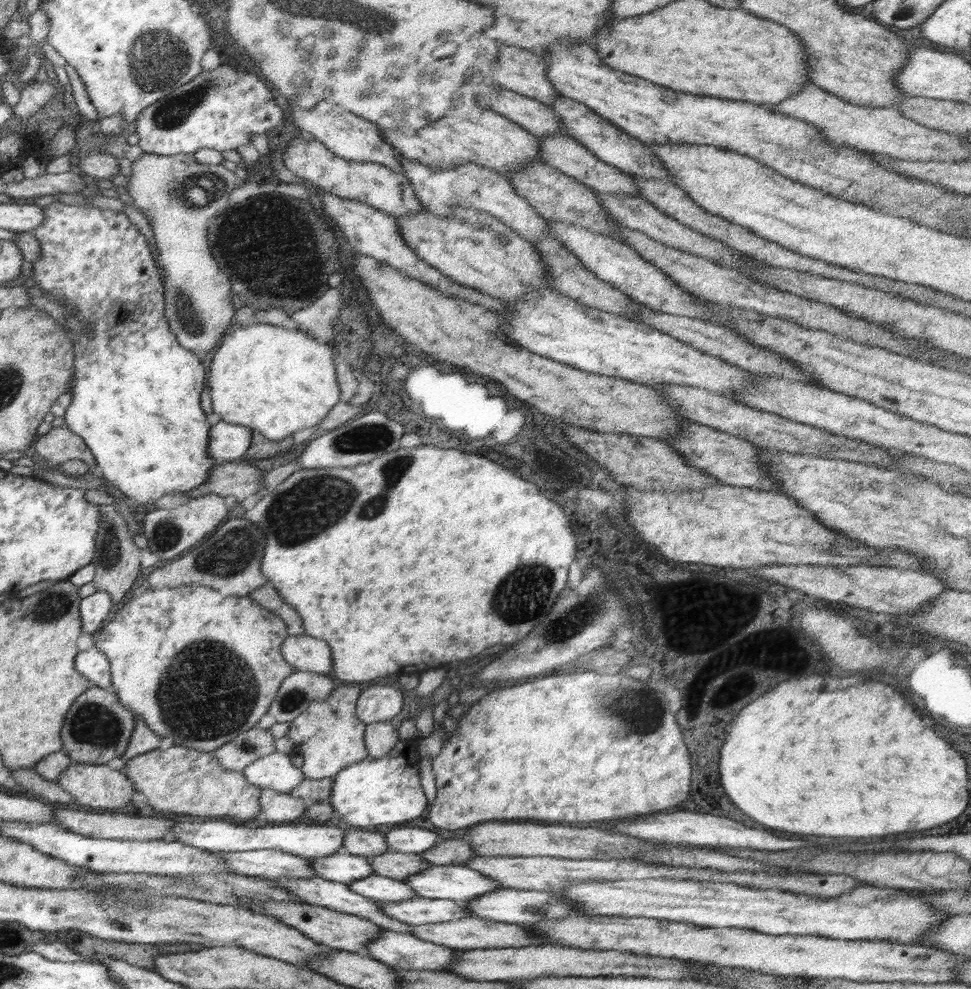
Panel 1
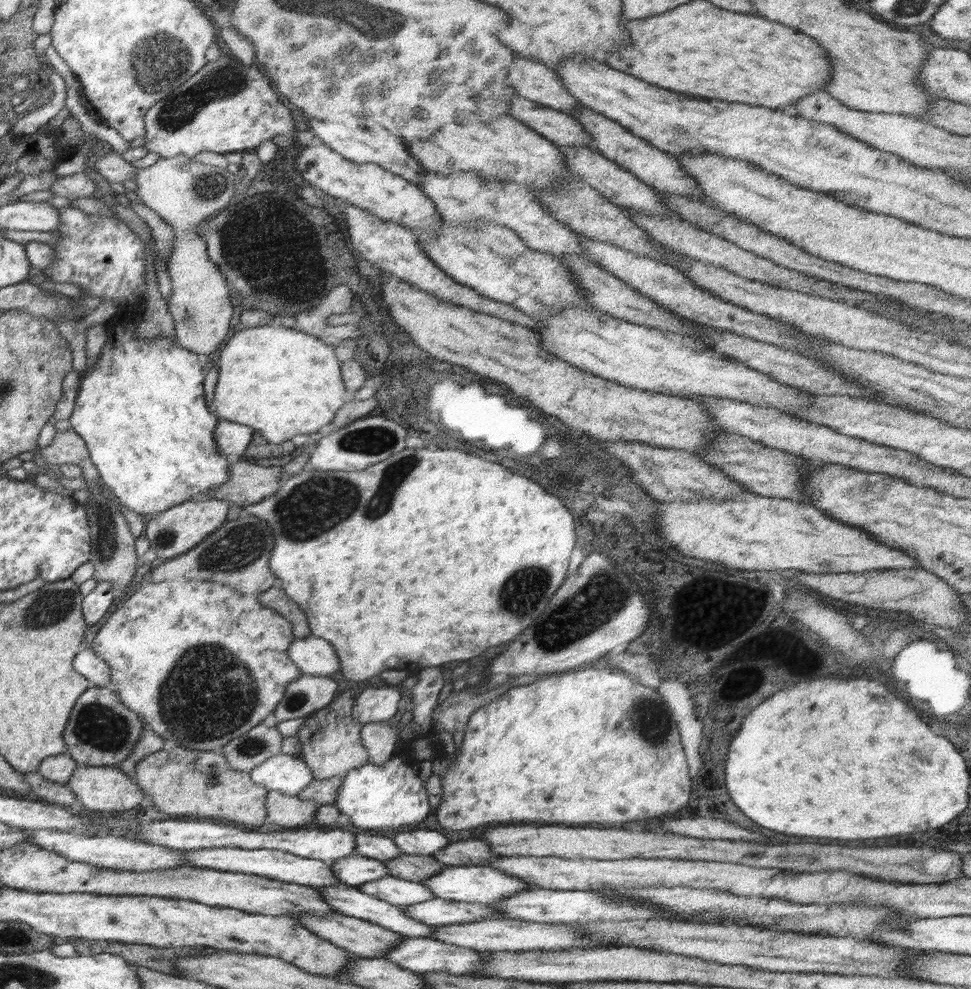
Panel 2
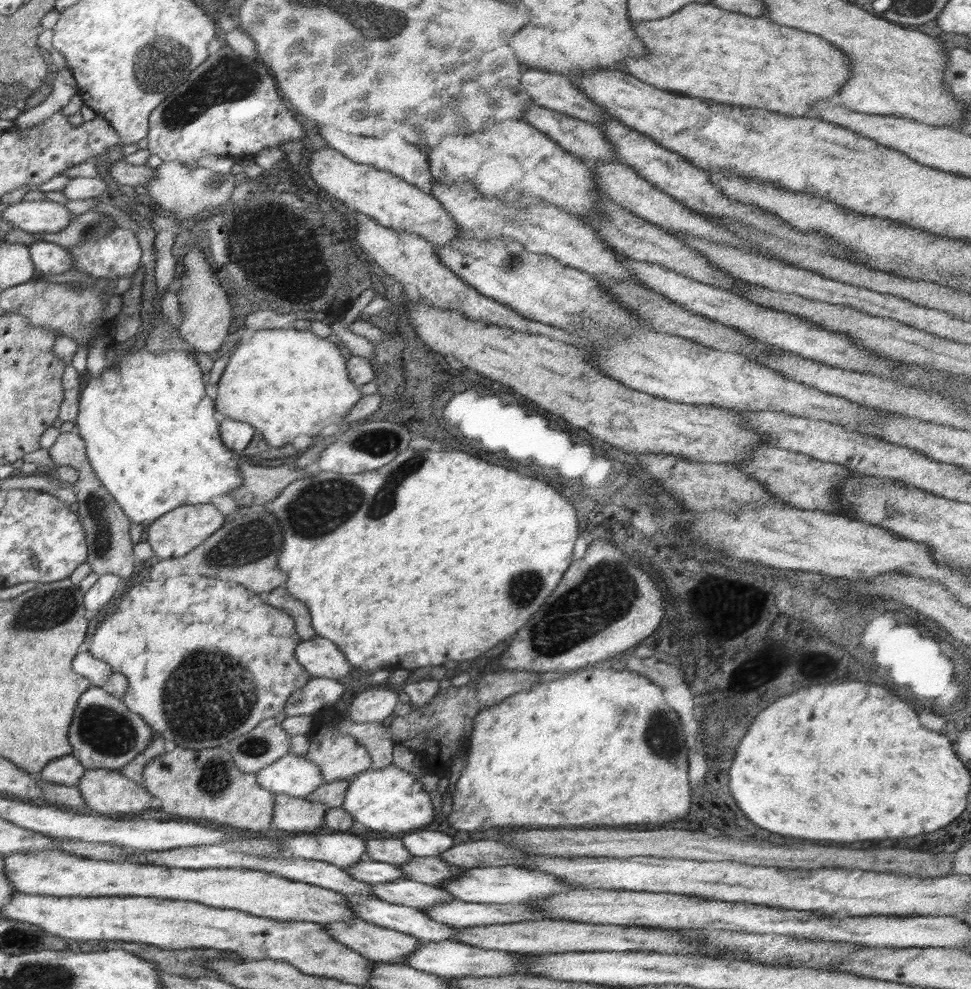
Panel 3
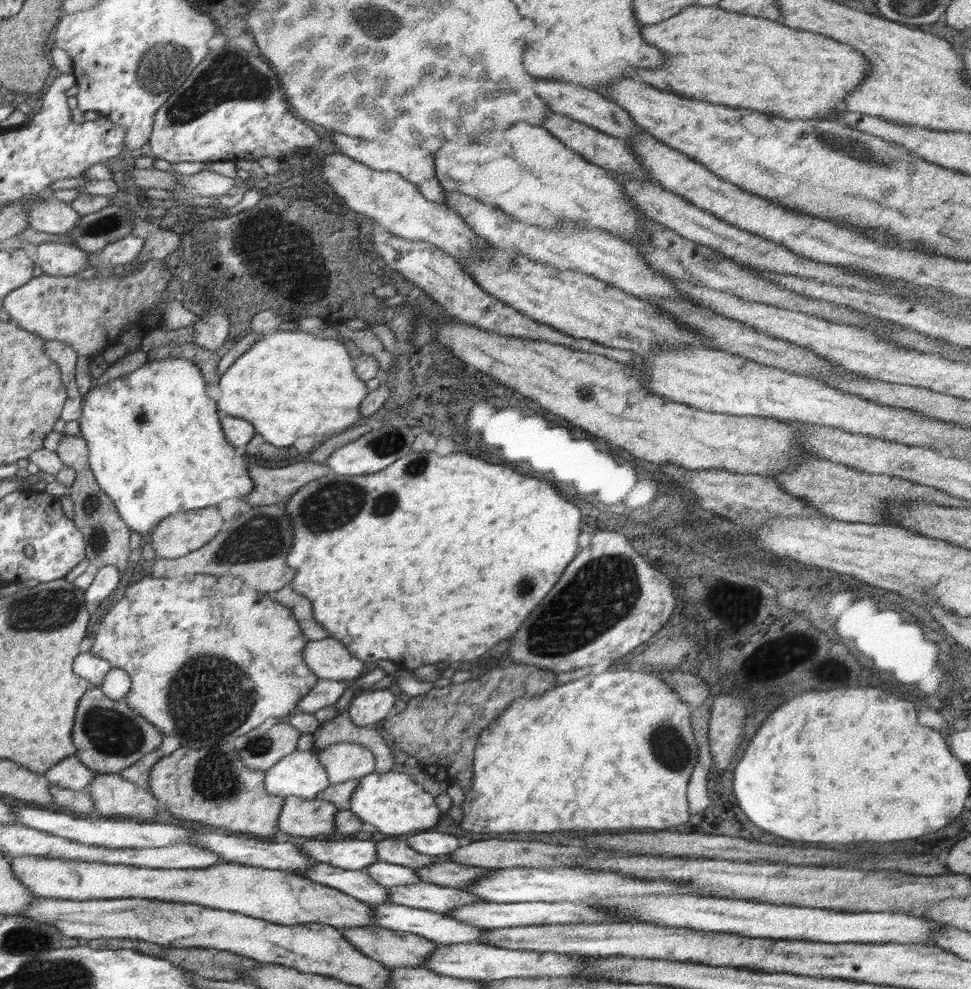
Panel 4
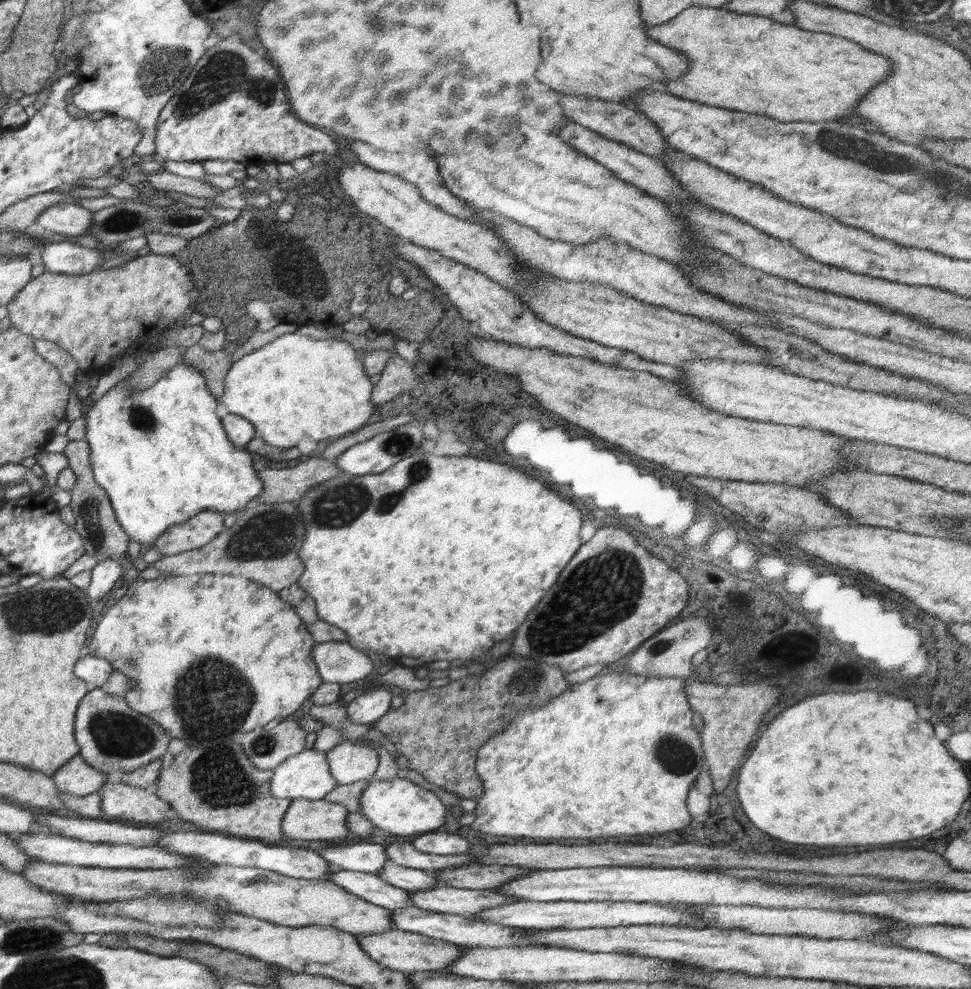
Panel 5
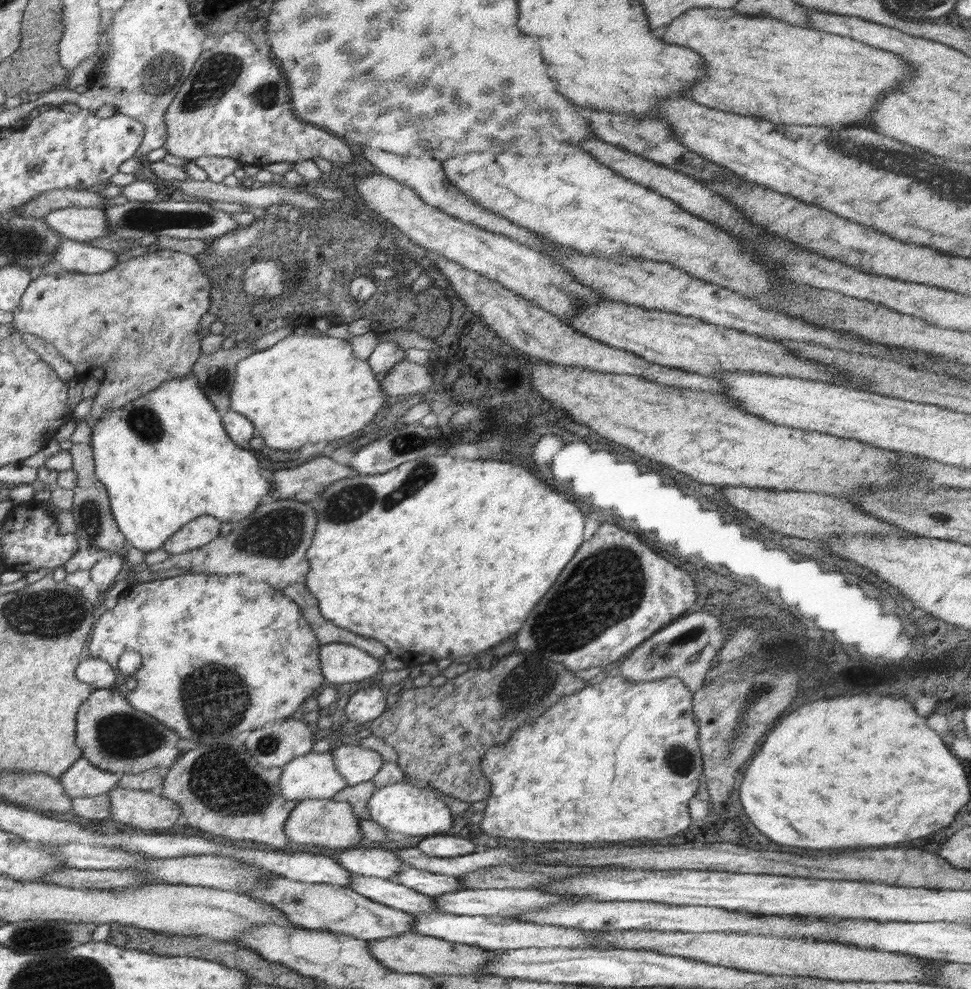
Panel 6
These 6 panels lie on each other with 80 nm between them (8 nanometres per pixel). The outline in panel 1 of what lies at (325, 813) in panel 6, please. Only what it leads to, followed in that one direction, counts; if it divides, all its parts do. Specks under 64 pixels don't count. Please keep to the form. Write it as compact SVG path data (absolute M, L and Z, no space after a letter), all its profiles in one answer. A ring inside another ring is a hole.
M263 788L260 800L262 812L256 817L256 822L248 822L248 826L276 825L278 823L292 823L302 818L306 804L302 798L296 798L287 793L280 793L275 789Z

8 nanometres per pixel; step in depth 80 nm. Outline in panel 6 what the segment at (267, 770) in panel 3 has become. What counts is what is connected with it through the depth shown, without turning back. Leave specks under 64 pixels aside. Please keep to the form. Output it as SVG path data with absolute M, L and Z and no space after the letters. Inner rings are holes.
M308 752L281 769L280 795L287 800L332 799L348 786L335 769L331 752Z

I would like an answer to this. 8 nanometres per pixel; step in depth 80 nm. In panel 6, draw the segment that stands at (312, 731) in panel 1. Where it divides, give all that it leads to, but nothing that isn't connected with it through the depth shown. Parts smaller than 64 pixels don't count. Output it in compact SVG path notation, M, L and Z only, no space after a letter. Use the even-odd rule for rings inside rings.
M342 745L331 754L334 757L335 769L348 786L371 780L386 764L378 752L366 750L361 746Z

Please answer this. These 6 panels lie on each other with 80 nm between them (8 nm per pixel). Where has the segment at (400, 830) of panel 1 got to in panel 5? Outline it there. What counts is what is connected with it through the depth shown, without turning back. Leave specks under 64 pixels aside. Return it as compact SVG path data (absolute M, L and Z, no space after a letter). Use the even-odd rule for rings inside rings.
M432 832L417 835L416 839L410 842L416 850L426 854L460 854L466 853L473 844L468 844L462 836L446 832Z

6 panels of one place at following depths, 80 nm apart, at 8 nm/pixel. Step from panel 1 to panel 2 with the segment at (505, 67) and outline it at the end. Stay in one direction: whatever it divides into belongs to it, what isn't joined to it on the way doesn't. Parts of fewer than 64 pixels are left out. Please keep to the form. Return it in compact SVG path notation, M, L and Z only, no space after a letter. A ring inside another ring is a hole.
M518 56L511 64L507 78L512 82L515 94L568 114L584 107L564 88L561 78L548 65Z

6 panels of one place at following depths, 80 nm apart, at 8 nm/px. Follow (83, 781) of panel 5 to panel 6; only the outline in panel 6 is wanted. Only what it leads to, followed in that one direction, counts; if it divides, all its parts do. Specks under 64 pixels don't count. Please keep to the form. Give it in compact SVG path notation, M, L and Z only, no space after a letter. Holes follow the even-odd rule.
M82 757L78 758L58 779L64 786L66 795L74 799L109 795L112 788L118 788L117 782L120 778L120 773L100 770Z

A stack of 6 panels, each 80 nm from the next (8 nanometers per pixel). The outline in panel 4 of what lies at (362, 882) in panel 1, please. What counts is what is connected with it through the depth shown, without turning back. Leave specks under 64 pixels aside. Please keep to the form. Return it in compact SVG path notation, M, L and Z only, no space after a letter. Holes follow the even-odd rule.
M424 881L387 887L387 894L391 903L440 913L485 901L462 889L438 886L438 884Z

